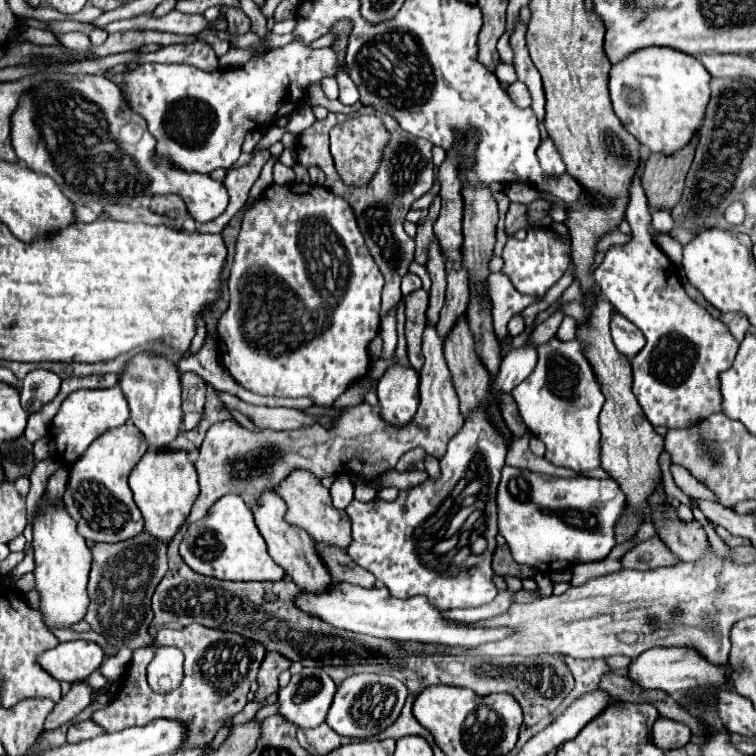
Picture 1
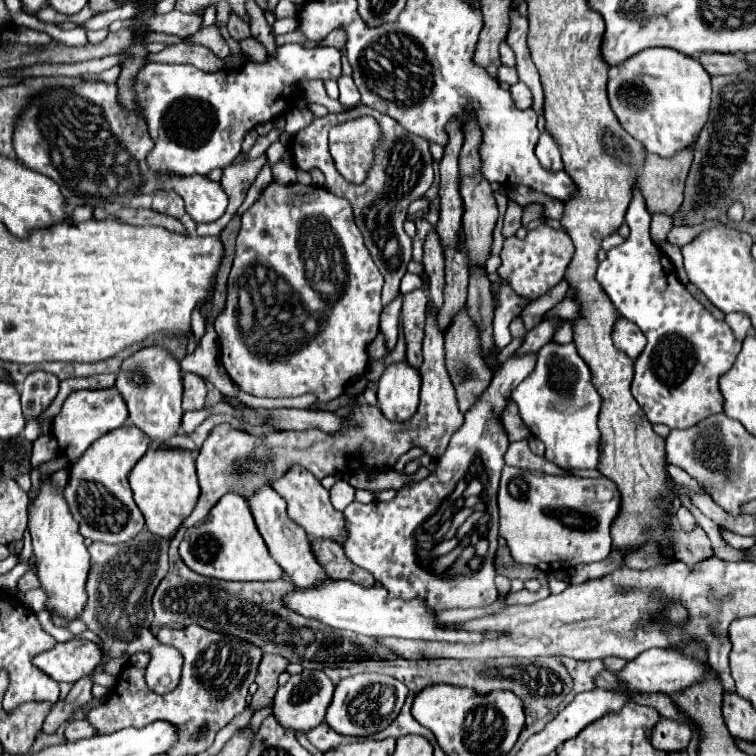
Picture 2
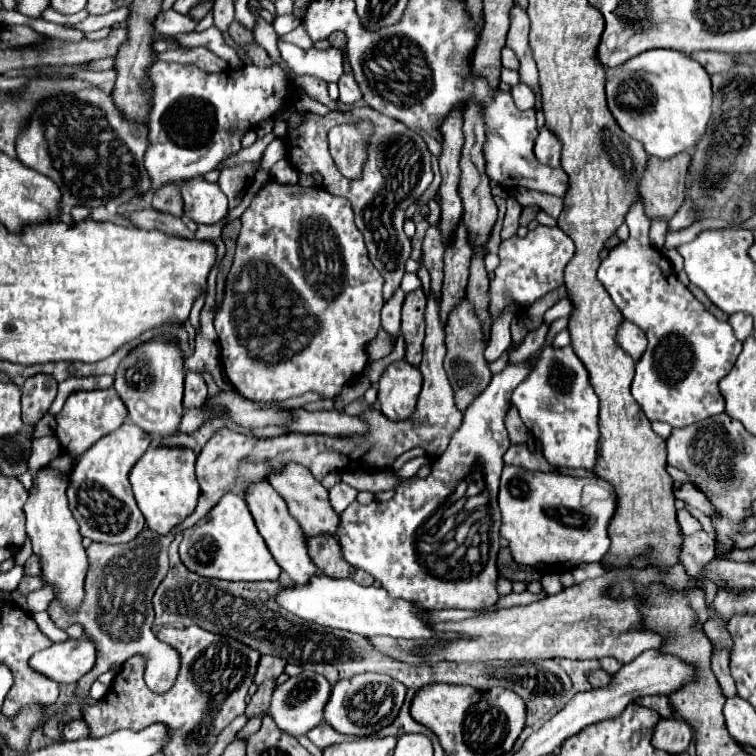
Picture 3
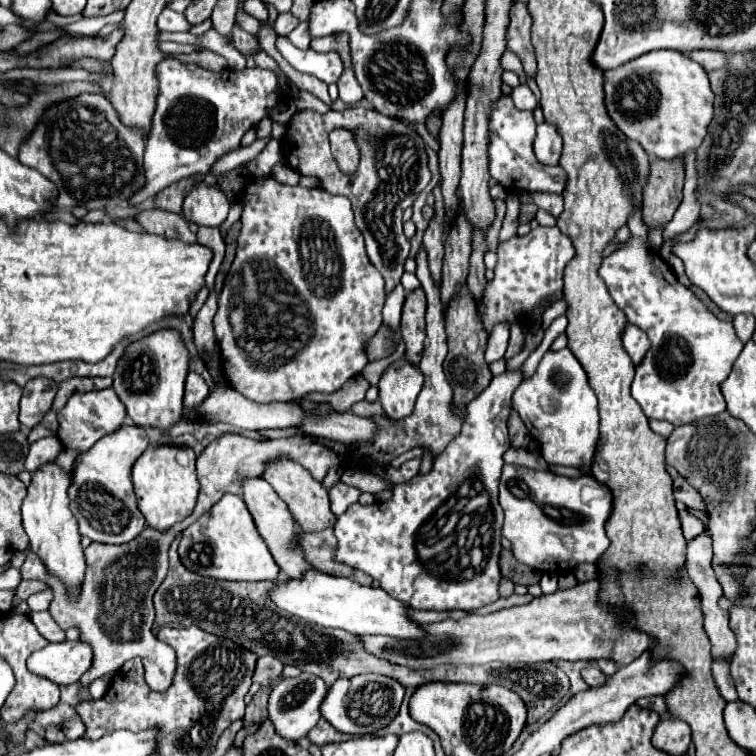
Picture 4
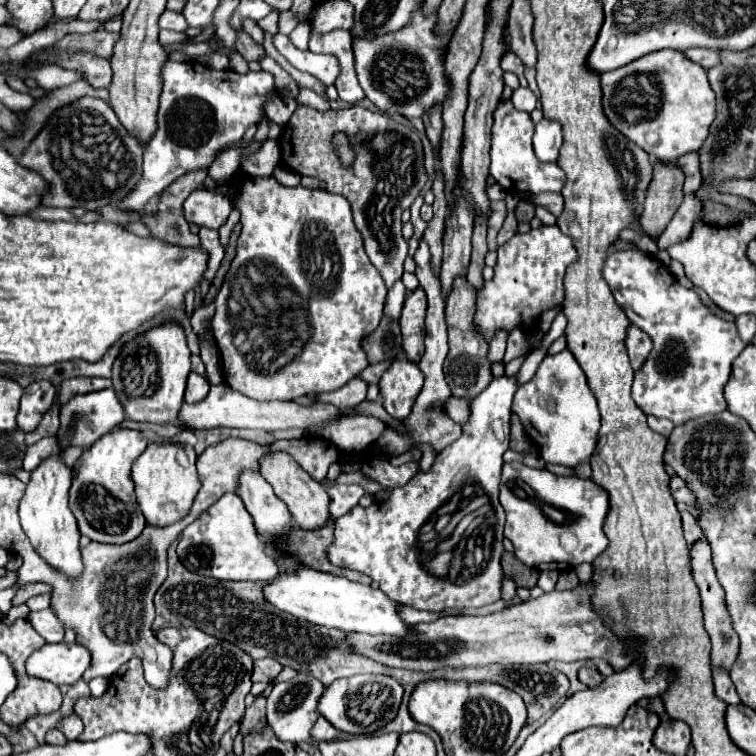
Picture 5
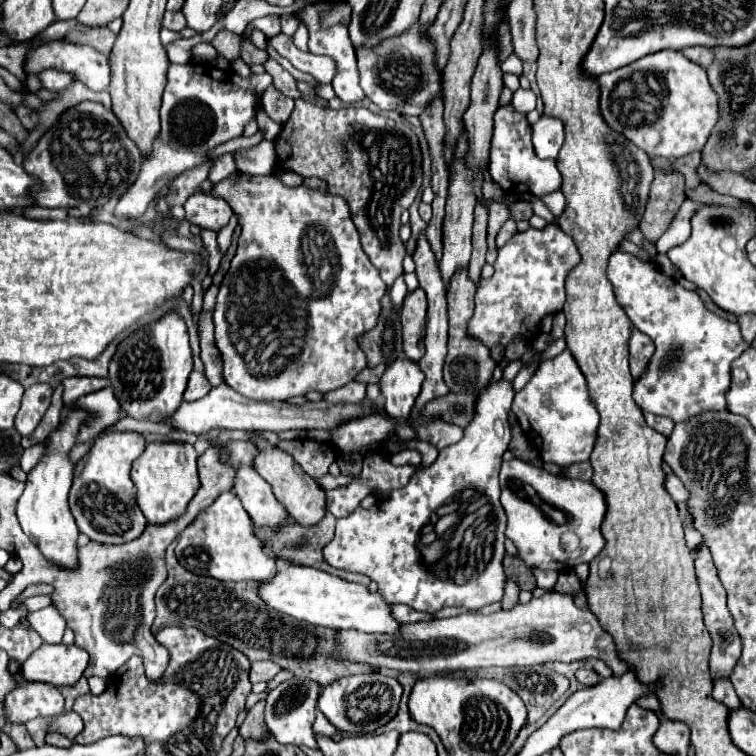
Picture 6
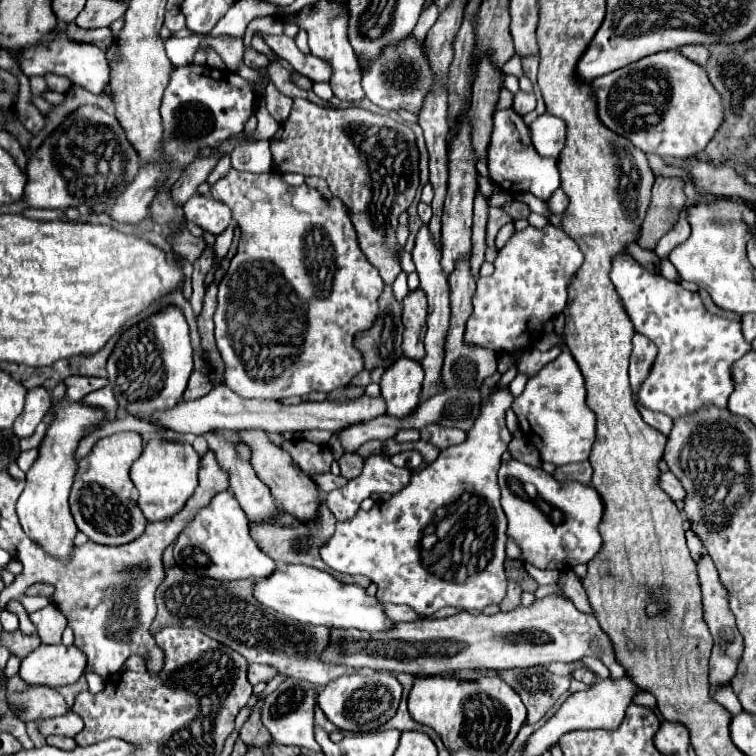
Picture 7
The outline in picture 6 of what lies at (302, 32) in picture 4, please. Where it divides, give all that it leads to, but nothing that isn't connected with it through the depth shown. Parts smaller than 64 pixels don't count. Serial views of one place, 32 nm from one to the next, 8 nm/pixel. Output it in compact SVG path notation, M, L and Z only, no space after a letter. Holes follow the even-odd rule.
M299 24L296 32L293 34L294 44L302 51L308 51L309 32L304 24ZM302 42L302 43L298 43Z

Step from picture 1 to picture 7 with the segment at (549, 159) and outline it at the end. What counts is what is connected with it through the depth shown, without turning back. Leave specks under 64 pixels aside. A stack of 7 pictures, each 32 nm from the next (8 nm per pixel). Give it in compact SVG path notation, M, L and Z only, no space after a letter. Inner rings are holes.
M542 114L530 124L532 144L540 156L558 158L566 140L566 122L552 114Z

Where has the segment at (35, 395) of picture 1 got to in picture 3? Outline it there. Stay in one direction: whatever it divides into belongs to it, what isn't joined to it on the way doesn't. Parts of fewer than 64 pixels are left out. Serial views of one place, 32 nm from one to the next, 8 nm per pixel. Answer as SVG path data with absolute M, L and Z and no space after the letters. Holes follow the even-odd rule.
M36 374L22 386L22 418L24 426L34 426L56 398L58 382L52 376Z

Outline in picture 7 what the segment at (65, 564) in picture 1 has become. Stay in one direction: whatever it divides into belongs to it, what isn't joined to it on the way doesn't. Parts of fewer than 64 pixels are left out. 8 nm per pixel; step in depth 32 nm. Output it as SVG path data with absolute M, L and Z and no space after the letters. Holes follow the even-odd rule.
M62 398L58 404L54 404L54 418L48 424L48 430L38 446L38 458L32 464L32 468L26 472L26 488L22 496L18 498L18 518L24 528L24 532L44 548L50 556L56 556L60 560L68 560L72 556L72 540L78 532L74 518L68 508L68 494L74 482L74 476L78 472L76 462L76 448L80 440L100 428L106 420L106 412L102 408L90 408L86 402L68 402Z

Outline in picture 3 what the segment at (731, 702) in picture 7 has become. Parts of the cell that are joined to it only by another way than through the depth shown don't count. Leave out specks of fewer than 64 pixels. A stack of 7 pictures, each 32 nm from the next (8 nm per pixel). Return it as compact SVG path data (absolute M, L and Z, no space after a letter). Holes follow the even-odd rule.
M720 650L712 654L712 672L722 688L722 694L726 698L734 698L736 696L736 686L734 680L730 676L730 666L728 666L728 650Z

